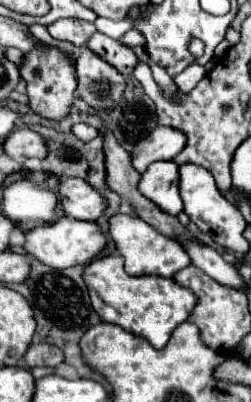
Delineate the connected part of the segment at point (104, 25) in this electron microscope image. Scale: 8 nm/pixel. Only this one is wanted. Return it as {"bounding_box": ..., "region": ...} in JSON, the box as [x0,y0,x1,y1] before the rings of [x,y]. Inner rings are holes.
{"bounding_box":[94,17,134,39],"region":[[[98,17],[98,19],[94,21],[94,25],[96,25],[96,29],[98,29],[100,33],[104,33],[104,35],[108,35],[108,37],[112,37],[112,39],[120,39],[126,31],[130,31],[130,29],[134,27],[134,23],[130,23],[130,19],[110,21],[110,19],[102,19],[102,17]]]}

